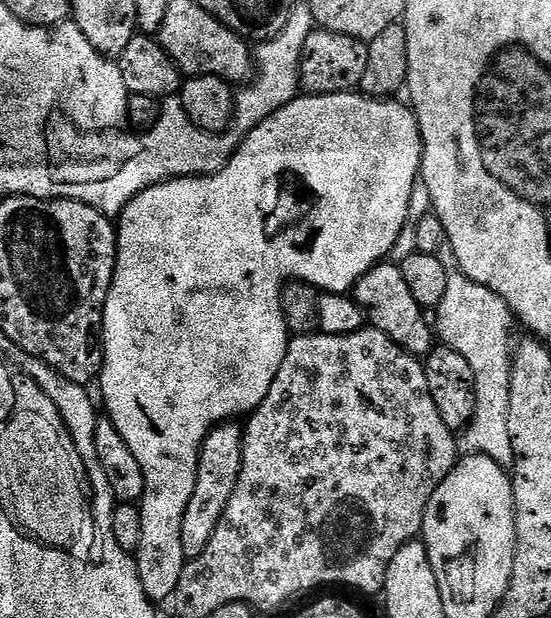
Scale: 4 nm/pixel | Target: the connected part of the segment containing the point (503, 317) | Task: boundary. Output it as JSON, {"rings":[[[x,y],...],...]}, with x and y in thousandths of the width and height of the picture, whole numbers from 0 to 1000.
{"rings":[[[813,401],[793,411],[799,427],[813,440],[813,466],[806,485],[791,497],[795,516],[786,516],[784,528],[800,558],[817,560],[857,595],[864,615],[864,660],[851,689],[835,702],[835,722],[846,735],[877,735],[900,751],[927,756],[929,712],[922,706],[922,641],[926,639],[926,583],[929,552],[926,532],[936,528],[936,516],[926,506],[926,495],[878,460],[864,460],[831,432],[828,414]]]}

